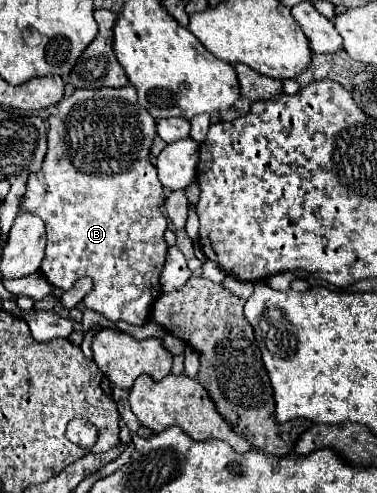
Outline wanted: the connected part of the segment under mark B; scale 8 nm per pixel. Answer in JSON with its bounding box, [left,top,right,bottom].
[20,85,168,325]

